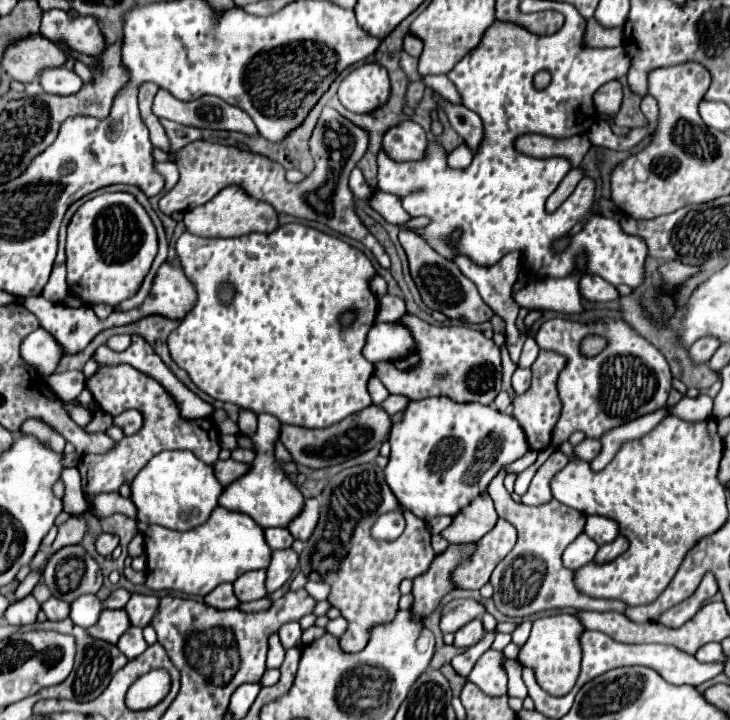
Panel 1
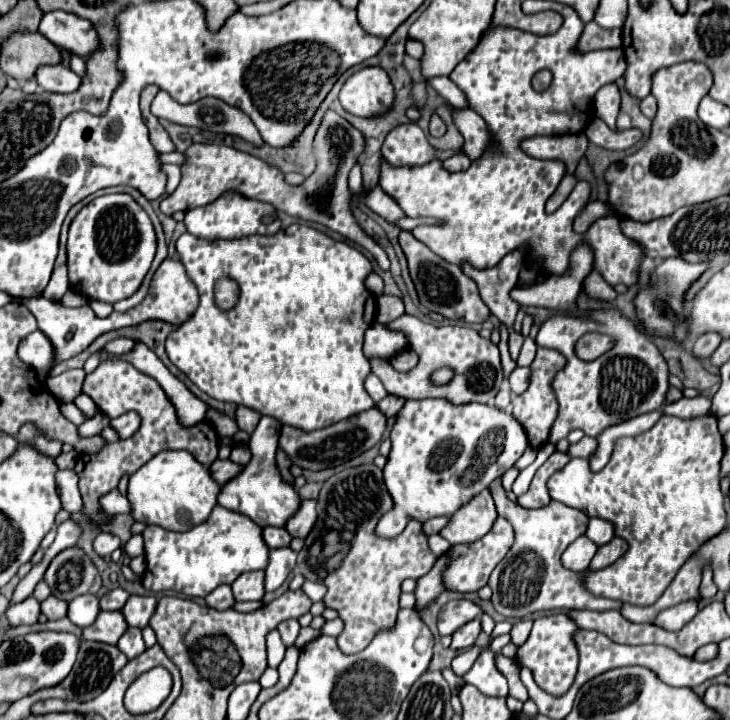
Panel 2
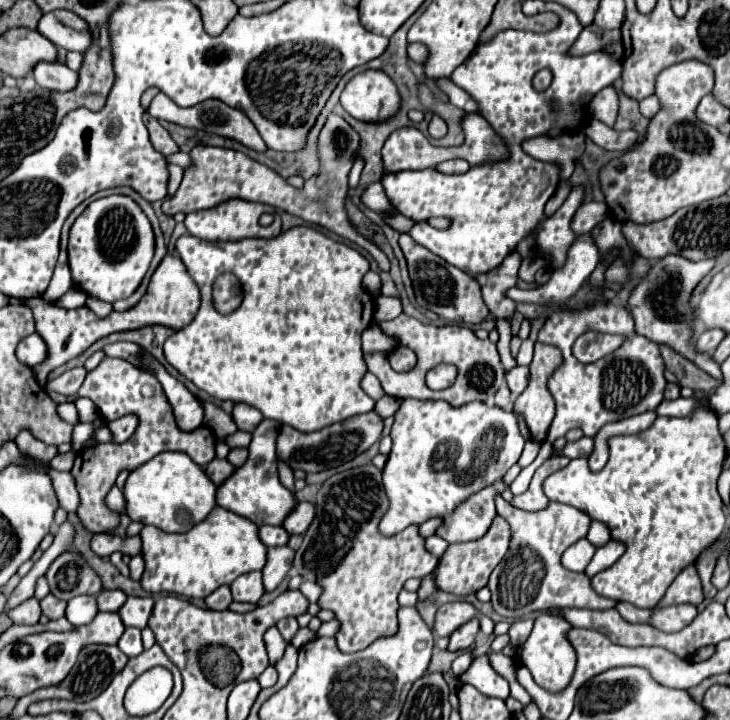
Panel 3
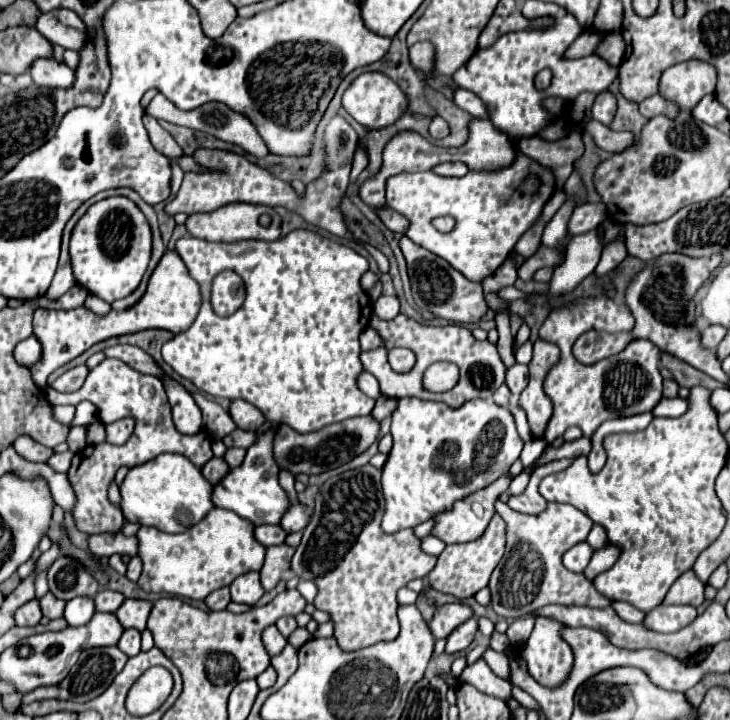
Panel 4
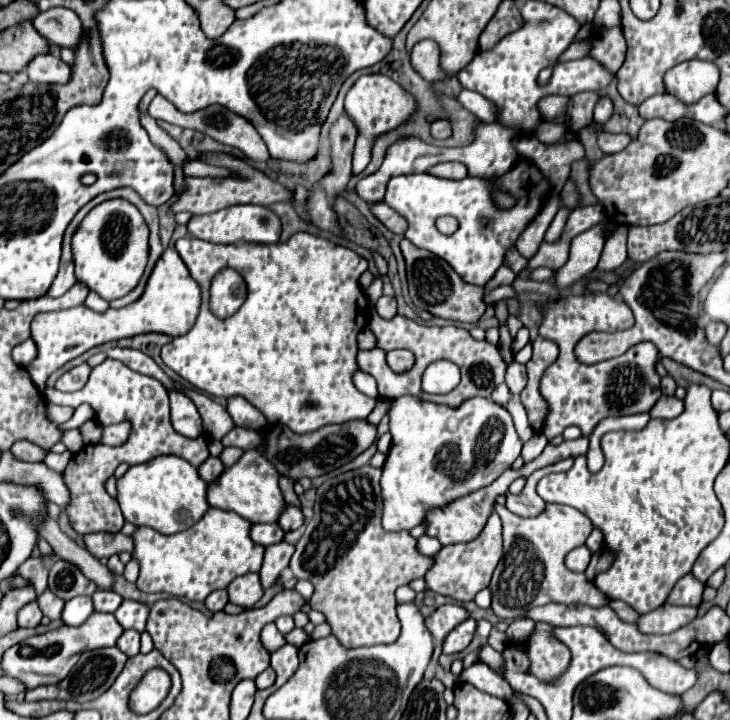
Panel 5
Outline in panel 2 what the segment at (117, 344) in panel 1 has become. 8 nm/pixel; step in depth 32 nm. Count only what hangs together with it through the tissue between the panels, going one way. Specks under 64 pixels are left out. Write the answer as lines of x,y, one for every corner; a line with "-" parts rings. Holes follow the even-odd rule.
116,338
116,340
108,342
108,344
104,346
104,350
106,350
108,354
112,354
112,356
122,356
122,354
128,354
128,352
134,350
134,342
128,340
128,338

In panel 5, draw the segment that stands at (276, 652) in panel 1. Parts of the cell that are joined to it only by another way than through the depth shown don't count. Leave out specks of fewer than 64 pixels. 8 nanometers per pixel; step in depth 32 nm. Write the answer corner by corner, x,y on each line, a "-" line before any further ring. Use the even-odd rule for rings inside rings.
266,624
260,638
262,638
262,644
264,644
264,648
266,648
268,652
274,652
280,644
286,642
284,636
278,632
278,628
276,628
274,624

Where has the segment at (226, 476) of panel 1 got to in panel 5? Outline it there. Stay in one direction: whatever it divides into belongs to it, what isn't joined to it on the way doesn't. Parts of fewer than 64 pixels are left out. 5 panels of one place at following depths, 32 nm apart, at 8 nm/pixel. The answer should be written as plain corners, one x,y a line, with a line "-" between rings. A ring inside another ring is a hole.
206,458
200,466
198,466
198,474
202,480
210,482
210,480
216,480
216,476
220,476
220,472
224,472
224,466
220,464
218,458

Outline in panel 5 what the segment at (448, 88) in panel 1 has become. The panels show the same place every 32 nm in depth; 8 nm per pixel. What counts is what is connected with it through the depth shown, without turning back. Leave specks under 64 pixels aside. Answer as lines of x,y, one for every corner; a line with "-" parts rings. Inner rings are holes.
462,90
458,100
460,100
460,104
464,108
468,108
480,120
484,120
484,122
496,122
498,120
498,108
496,108
496,104
486,100
482,94
472,92
472,90

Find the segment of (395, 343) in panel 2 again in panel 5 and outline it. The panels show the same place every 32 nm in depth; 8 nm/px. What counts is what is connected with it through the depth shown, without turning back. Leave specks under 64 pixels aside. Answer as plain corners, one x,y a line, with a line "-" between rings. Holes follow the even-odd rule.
364,328
364,330
360,332
360,336
358,336
358,348
360,348
360,350
372,350
374,346
376,346
374,334
372,334
368,328

